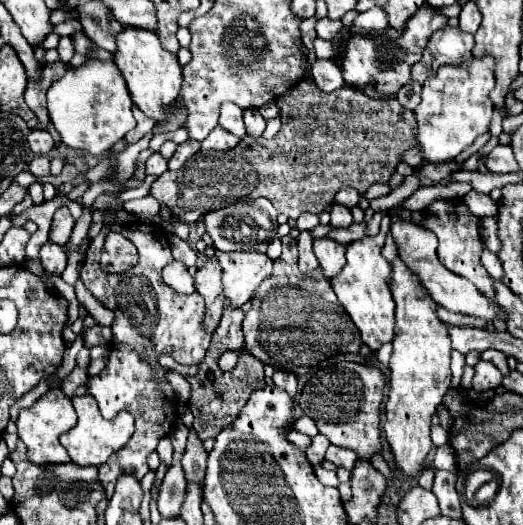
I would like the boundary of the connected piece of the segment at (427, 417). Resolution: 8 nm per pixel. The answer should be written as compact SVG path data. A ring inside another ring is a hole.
M399 257L391 263L389 285L391 285L393 301L397 305L397 313L395 313L395 341L389 361L391 391L385 405L387 421L383 429L399 469L407 475L415 475L419 471L419 465L433 447L429 437L431 419L451 383L451 369L449 369L451 339L447 327L439 321L435 313L437 303L431 299L419 277L411 273Z

